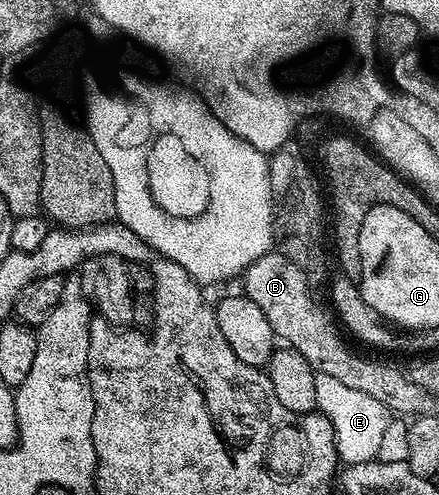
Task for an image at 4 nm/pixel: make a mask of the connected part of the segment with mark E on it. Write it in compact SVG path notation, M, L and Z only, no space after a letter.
M314 373L316 378L317 411L332 422L334 441L339 461L343 465L363 464L369 460L379 459L382 443L386 440L386 431L390 428L391 413L372 394L364 394L364 390L352 390L352 386L344 386L337 378L329 374Z

